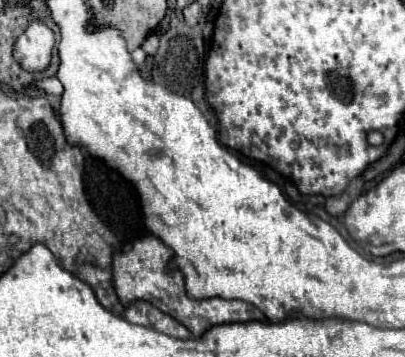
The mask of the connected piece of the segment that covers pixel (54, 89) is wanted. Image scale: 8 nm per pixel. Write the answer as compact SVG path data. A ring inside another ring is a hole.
M52 77L52 79L42 79L42 81L36 83L36 87L42 89L44 93L50 93L50 95L56 95L56 97L60 97L60 95L64 93L64 87L60 85L60 81L58 81L56 77Z

